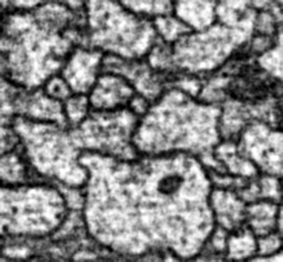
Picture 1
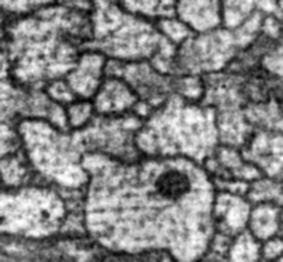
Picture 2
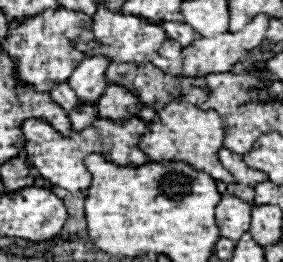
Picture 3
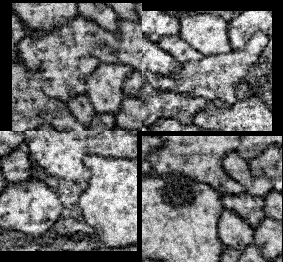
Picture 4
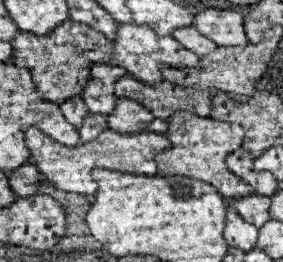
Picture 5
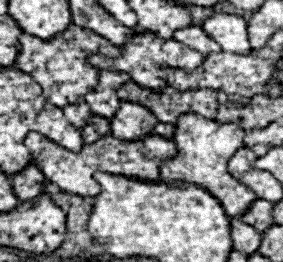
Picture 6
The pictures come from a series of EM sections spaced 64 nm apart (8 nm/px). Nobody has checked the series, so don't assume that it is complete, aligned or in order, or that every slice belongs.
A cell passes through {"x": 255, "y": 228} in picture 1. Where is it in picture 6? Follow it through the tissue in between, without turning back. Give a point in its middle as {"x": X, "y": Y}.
{"x": 279, "y": 244}

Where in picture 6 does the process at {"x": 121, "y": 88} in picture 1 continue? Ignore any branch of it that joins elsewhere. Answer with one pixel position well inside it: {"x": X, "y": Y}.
{"x": 133, "y": 121}

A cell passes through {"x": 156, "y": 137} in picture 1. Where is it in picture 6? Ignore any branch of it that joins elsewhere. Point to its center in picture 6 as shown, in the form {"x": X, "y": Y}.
{"x": 204, "y": 146}

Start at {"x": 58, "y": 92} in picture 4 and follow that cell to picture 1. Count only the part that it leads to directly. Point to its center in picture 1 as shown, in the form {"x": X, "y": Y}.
{"x": 33, "y": 42}

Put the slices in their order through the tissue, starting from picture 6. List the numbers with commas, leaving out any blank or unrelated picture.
6, 5, 4, 3, 2, 1

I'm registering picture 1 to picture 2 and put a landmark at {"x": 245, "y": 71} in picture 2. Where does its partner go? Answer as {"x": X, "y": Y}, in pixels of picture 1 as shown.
{"x": 245, "y": 71}

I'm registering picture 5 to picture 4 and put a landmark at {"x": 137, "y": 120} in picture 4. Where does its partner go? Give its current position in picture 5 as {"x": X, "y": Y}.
{"x": 126, "y": 118}

